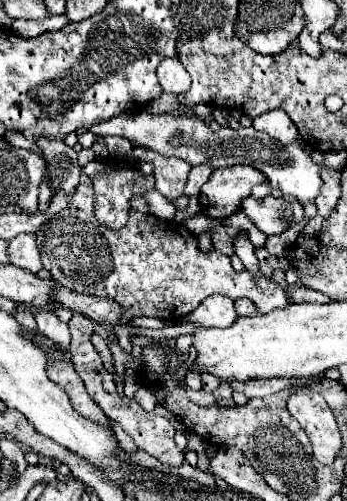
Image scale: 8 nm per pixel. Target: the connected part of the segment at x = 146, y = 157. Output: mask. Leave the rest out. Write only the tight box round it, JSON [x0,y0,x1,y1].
[136,147,190,201]

